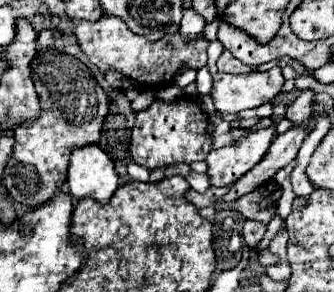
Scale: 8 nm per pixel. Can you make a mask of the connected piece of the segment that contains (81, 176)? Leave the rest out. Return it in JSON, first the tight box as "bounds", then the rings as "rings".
{"bounds":[67,143,119,203],"rings":[[[93,143],[73,149],[67,183],[75,199],[93,197],[99,203],[107,203],[119,185],[119,175],[111,157]]]}

